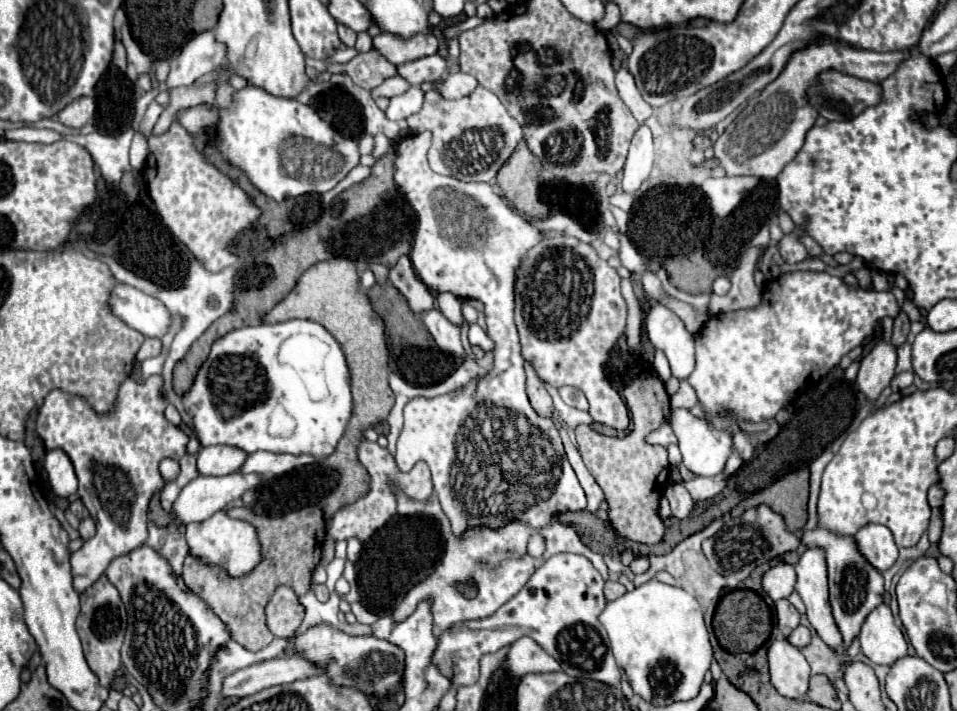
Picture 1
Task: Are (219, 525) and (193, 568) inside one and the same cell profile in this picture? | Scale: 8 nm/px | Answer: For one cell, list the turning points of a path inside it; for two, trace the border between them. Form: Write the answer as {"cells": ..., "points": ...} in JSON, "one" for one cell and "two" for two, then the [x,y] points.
{"cells":"two","points":[[189,553],[202,558],[204,563],[216,564],[226,568],[227,572],[235,577]]}

